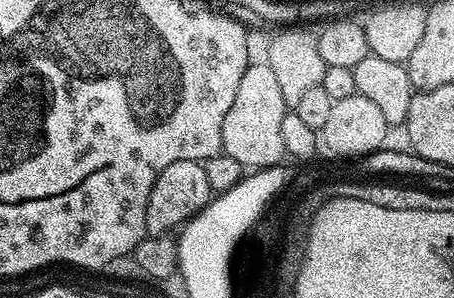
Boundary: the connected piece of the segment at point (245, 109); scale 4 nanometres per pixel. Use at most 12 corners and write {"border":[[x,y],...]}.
{"border":[[250,63],[223,118],[223,151],[246,170],[286,159],[282,88]]}

